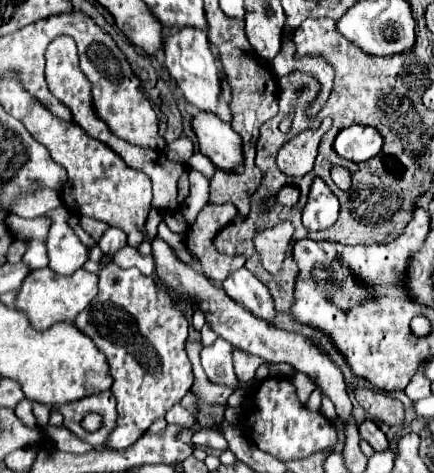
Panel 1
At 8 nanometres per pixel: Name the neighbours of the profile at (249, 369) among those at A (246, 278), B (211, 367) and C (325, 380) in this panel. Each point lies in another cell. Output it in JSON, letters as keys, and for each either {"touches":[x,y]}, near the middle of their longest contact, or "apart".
{"A":"apart","B":{"touches":[234,369]},"C":{"touches":[251,354]}}

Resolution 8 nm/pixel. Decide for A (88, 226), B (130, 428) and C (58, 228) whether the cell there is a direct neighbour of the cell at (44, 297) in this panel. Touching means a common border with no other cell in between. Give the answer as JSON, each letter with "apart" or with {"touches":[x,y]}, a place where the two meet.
{"A":"apart","B":{"touches":[94,297]},"C":{"touches":[63,274]}}

